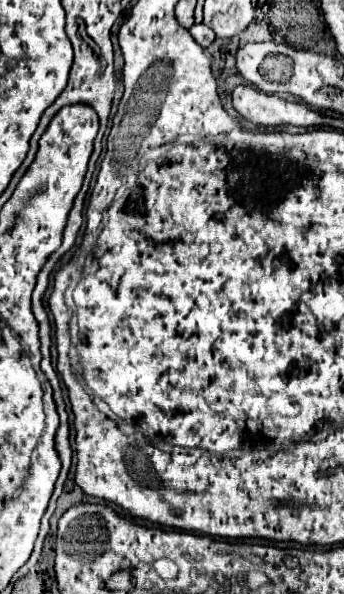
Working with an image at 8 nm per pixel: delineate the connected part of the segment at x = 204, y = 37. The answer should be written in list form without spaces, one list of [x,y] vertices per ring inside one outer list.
[[[194,24],[192,28],[190,28],[190,34],[194,36],[194,40],[202,46],[202,48],[208,48],[212,42],[214,42],[214,32],[208,28],[208,26],[204,26],[204,24]]]

